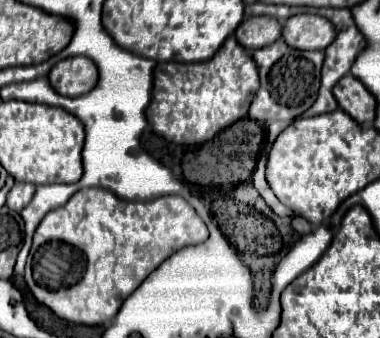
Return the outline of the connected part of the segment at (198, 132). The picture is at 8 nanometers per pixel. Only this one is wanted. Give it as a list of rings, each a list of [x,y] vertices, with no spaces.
[[[228,36],[220,50],[206,62],[156,64],[146,120],[152,130],[168,142],[180,146],[200,146],[248,114],[248,104],[258,86],[258,70],[250,52],[246,52],[234,36]]]

